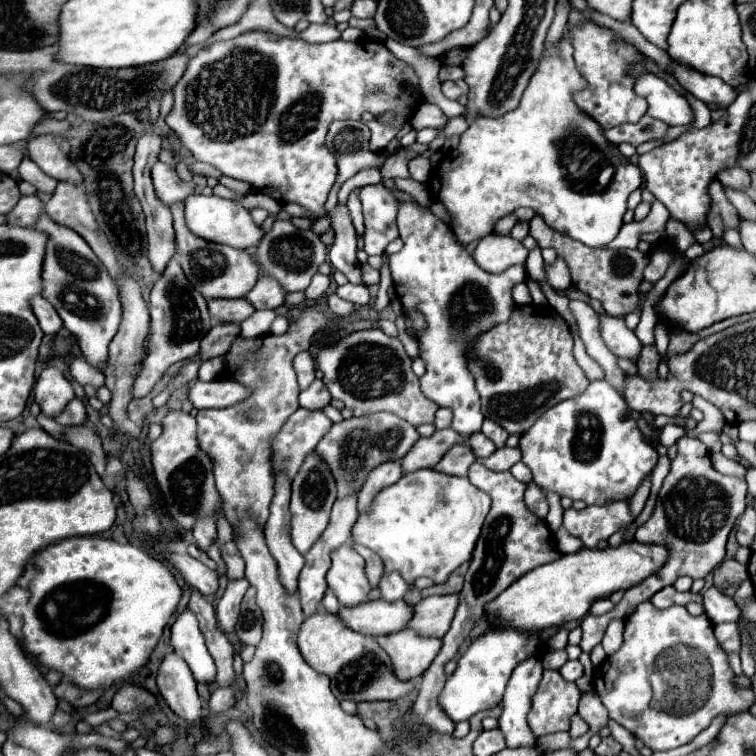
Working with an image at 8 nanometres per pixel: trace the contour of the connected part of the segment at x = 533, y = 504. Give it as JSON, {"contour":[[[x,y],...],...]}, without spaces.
{"contour":[[[531,481],[528,484],[524,501],[525,504],[527,504],[527,508],[529,508],[535,516],[539,516],[539,518],[545,518],[545,516],[547,516],[547,512],[549,512],[547,500],[545,500],[543,492],[541,492],[541,489],[535,482]]]}

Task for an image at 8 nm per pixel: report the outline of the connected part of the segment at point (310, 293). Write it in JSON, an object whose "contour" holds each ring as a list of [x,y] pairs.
{"contour":[[[315,274],[313,276],[313,280],[311,280],[311,284],[309,284],[309,288],[305,290],[305,296],[307,296],[307,300],[317,300],[319,296],[323,296],[325,294],[325,290],[329,288],[329,276],[323,276],[323,274]]]}

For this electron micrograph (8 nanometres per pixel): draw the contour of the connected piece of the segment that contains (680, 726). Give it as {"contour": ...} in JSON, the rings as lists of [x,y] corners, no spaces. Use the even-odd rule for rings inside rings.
{"contour":[[[649,600],[647,602],[643,602],[643,604],[639,604],[637,608],[635,608],[635,612],[625,620],[625,640],[623,640],[623,646],[615,652],[615,654],[611,654],[597,670],[595,670],[595,678],[593,678],[593,688],[595,688],[595,692],[597,692],[597,696],[601,698],[601,702],[605,704],[605,708],[609,710],[609,716],[617,722],[617,724],[621,724],[625,730],[629,730],[635,738],[639,738],[639,740],[643,740],[643,744],[647,746],[647,748],[651,748],[653,752],[657,752],[657,750],[671,750],[671,748],[677,748],[677,746],[683,746],[683,744],[687,744],[687,742],[691,742],[701,730],[705,730],[709,724],[711,724],[711,720],[713,718],[717,718],[717,716],[731,716],[731,714],[737,714],[737,712],[747,712],[753,704],[755,704],[755,694],[753,694],[753,690],[751,688],[741,688],[741,686],[737,686],[735,684],[735,672],[731,670],[731,664],[729,664],[729,658],[727,658],[727,654],[721,650],[721,646],[717,644],[717,640],[715,640],[715,636],[713,636],[713,624],[711,624],[711,620],[705,616],[705,614],[701,614],[701,616],[691,616],[689,612],[687,612],[687,608],[685,606],[671,606],[671,608],[667,608],[667,610],[659,610],[659,608],[655,608]],[[671,668],[677,668],[679,670],[679,674],[681,674],[681,692],[679,692],[679,704],[665,704],[664,695],[675,686],[675,683],[672,681],[671,677],[677,674],[674,674]]]}

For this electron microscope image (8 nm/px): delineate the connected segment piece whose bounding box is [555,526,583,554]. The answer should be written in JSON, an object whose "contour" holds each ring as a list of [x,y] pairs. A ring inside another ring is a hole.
{"contour":[[[563,526],[555,532],[555,540],[559,544],[559,548],[565,552],[565,554],[571,554],[571,552],[579,552],[583,548],[583,542],[577,538],[577,536],[571,536]]]}

